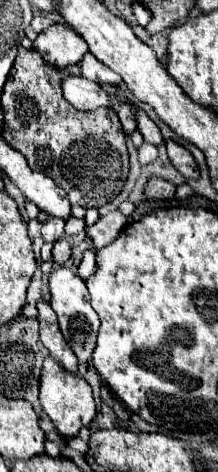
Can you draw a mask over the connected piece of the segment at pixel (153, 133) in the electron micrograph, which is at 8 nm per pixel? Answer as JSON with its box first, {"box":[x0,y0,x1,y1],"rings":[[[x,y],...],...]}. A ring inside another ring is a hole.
{"box":[137,108,165,146],"rings":[[[137,108],[137,112],[139,112],[139,114],[137,114],[137,124],[139,124],[139,130],[141,130],[143,138],[145,138],[147,142],[155,144],[155,146],[163,144],[165,140],[163,140],[163,136],[161,136],[159,128],[149,120],[149,116],[147,116],[143,110],[139,110],[139,108]]]}

